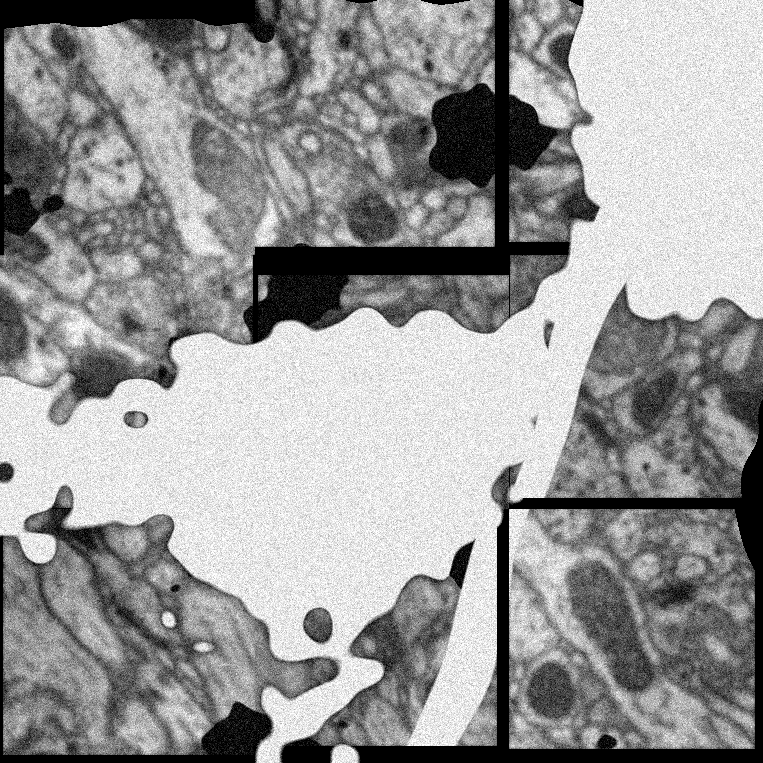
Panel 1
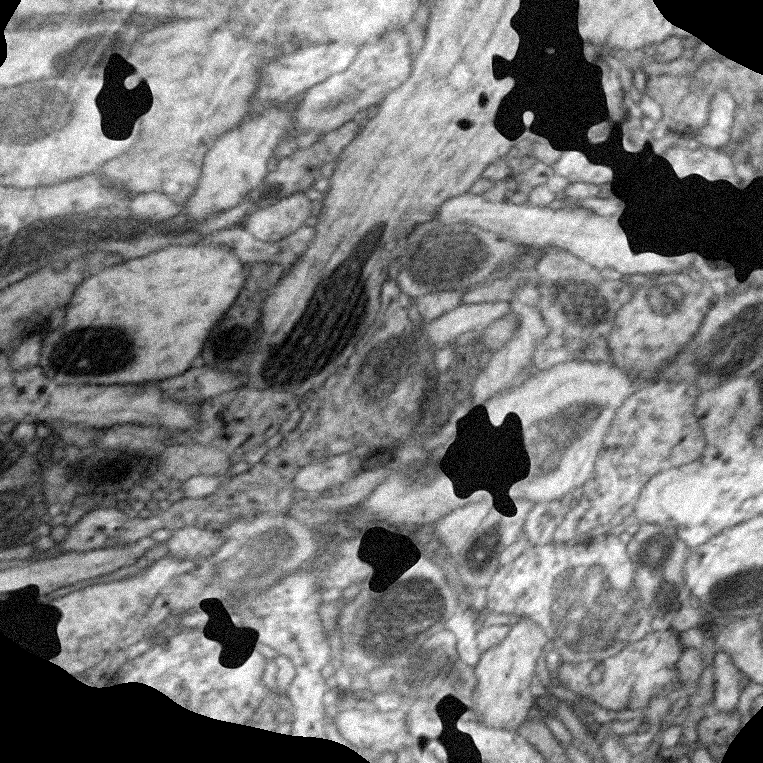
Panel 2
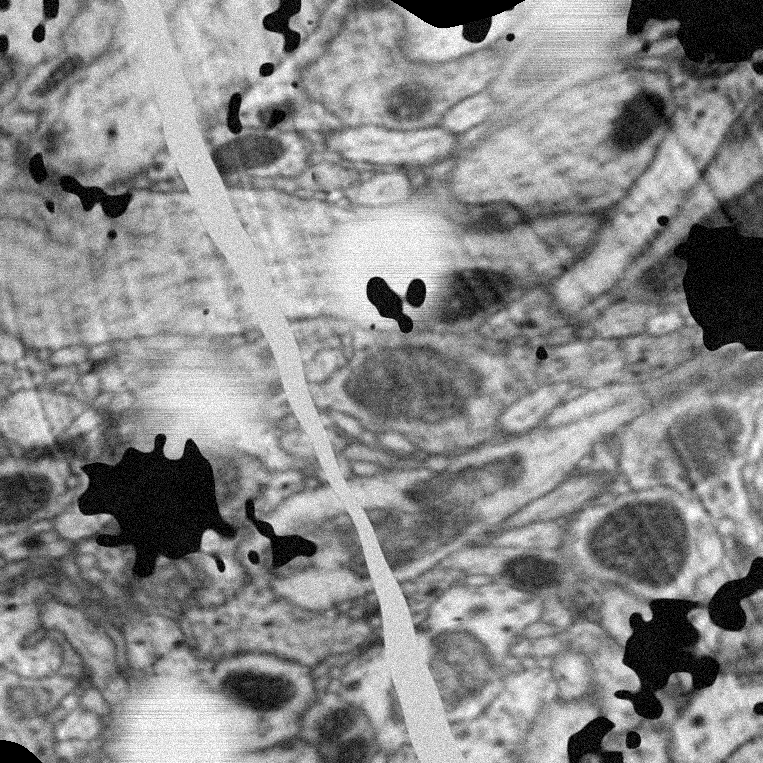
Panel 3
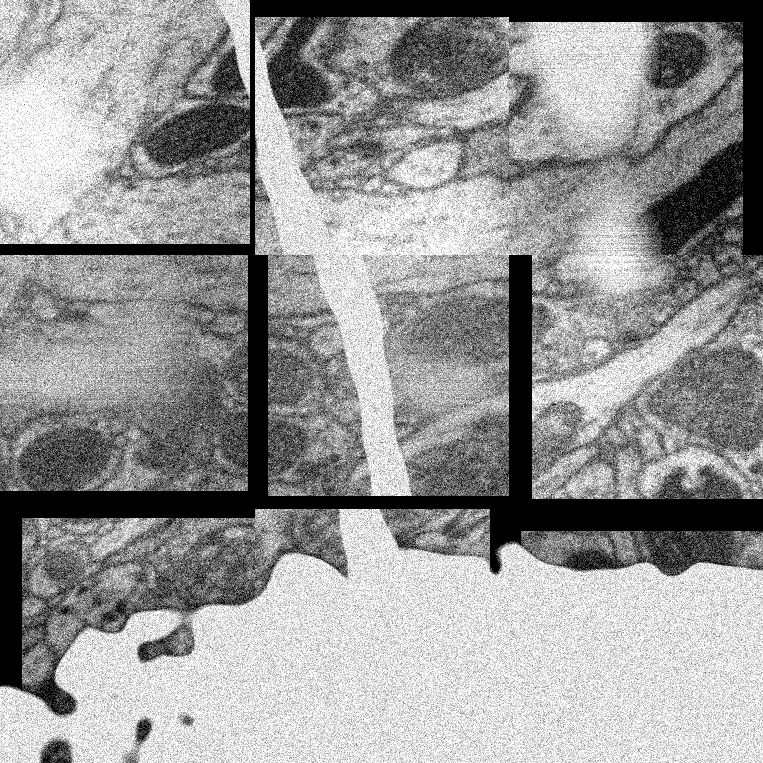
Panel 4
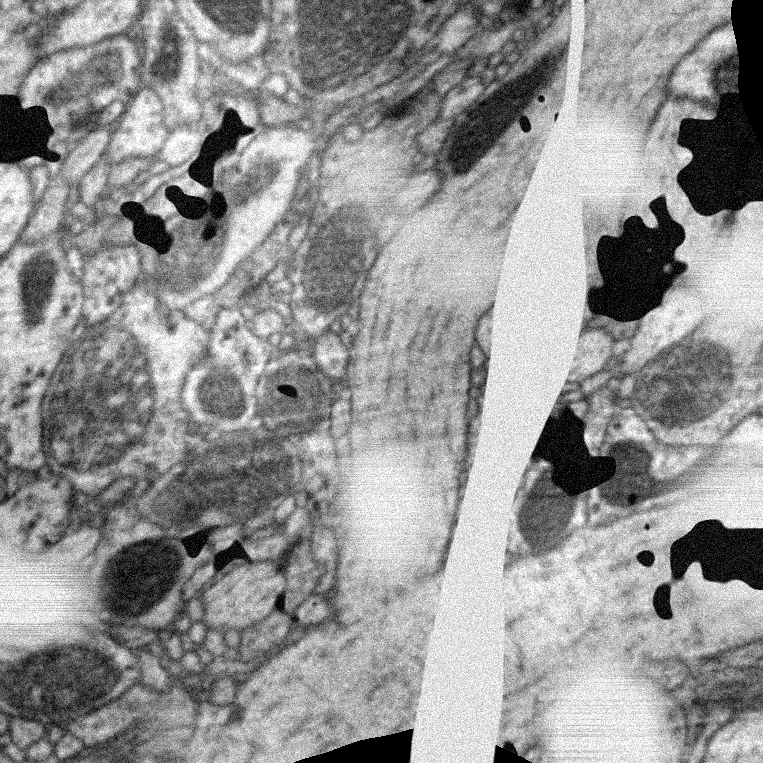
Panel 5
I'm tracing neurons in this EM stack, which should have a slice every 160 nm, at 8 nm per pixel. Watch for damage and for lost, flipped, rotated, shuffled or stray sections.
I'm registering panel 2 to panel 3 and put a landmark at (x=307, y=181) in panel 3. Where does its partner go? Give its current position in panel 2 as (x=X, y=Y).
(x=312, y=168)

